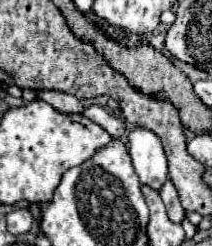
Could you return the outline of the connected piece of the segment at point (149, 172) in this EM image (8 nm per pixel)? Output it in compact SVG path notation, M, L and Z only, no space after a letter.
M136 127L128 137L128 149L140 183L160 191L168 179L168 163L158 135L144 127Z

